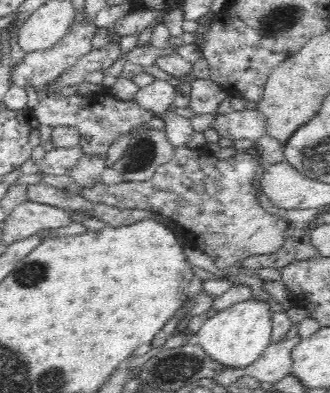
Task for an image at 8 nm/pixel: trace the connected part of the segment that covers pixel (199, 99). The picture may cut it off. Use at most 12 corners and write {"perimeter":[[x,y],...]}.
{"perimeter":[[210,77],[189,81],[190,108],[215,113],[228,93]]}

